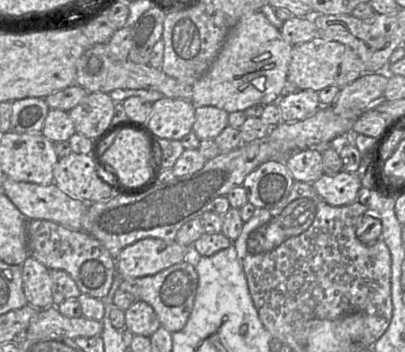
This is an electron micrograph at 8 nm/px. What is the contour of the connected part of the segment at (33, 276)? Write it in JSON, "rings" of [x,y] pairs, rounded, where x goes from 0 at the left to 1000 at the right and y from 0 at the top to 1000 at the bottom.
{"rings":[[[74,727],[67,730],[52,761],[57,827],[67,861],[89,878],[114,878],[128,869],[123,767]]]}

